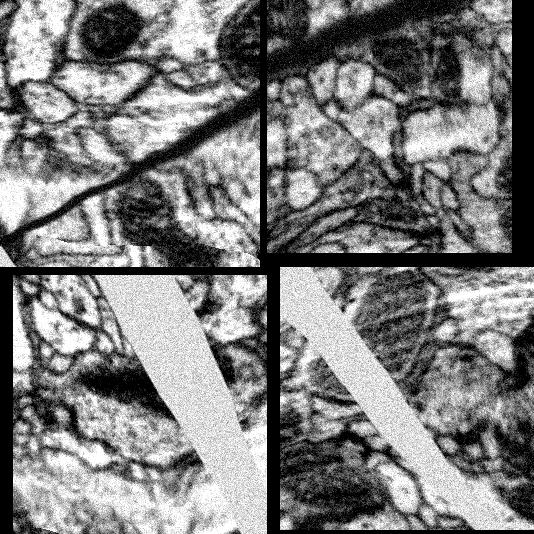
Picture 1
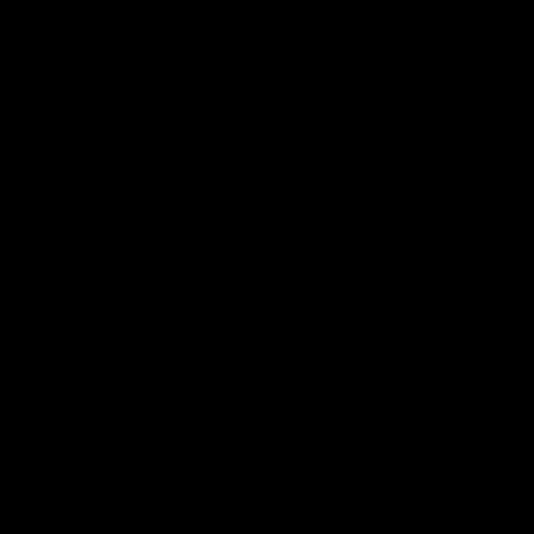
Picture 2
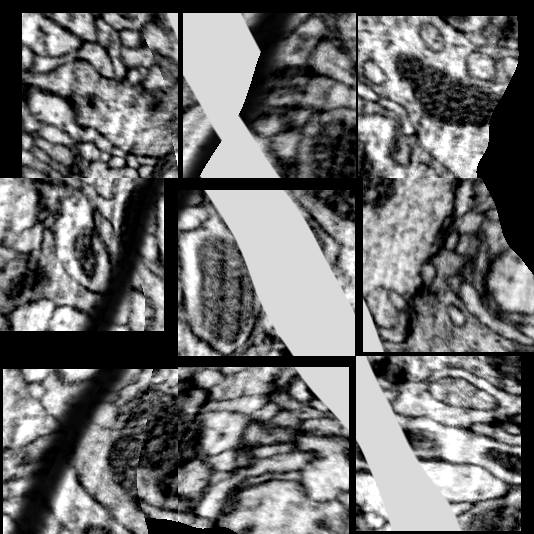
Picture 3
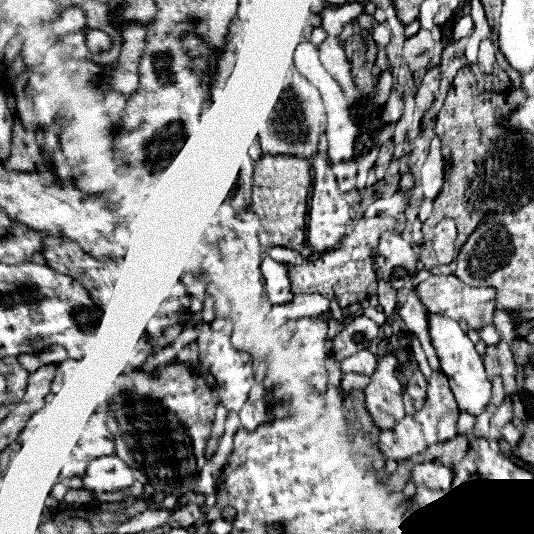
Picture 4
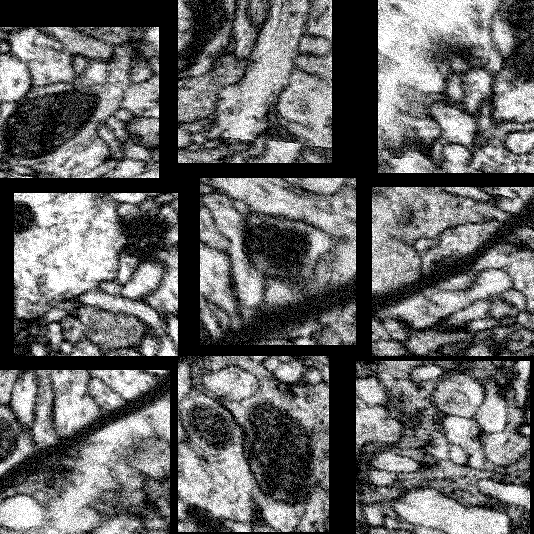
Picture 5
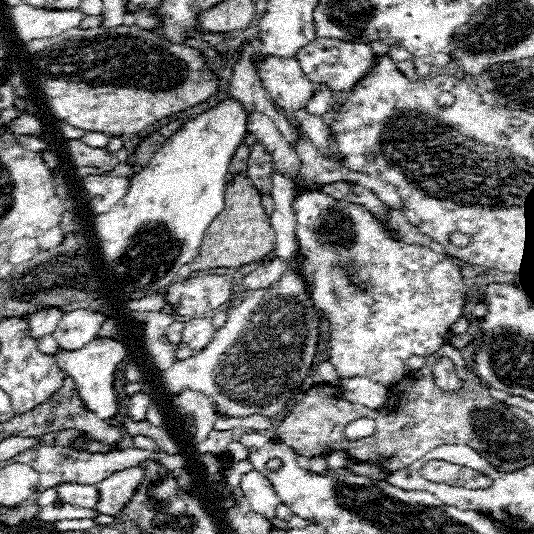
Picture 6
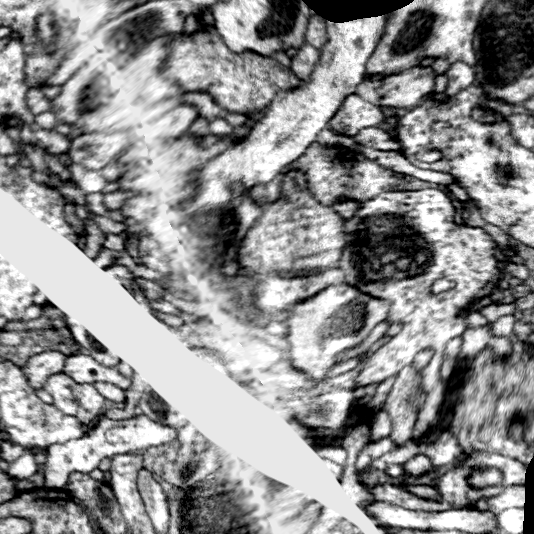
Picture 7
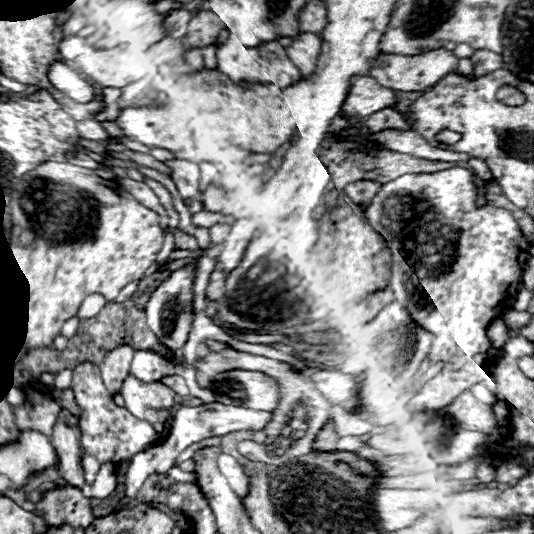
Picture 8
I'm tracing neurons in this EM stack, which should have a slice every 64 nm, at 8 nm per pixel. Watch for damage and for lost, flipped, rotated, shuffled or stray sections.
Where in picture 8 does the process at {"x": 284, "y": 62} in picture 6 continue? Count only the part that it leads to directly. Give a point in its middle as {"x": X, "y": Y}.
{"x": 367, "y": 99}

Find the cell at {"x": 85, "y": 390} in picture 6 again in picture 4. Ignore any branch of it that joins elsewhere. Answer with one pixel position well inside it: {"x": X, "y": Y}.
{"x": 384, "y": 402}

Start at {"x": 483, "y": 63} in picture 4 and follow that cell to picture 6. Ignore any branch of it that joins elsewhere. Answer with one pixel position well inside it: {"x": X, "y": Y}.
{"x": 262, "y": 496}

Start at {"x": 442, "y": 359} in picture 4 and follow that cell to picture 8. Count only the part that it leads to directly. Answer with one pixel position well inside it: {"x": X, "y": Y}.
{"x": 191, "y": 425}

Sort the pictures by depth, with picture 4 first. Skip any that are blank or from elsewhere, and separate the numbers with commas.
4, 5, 7, 8, 3, 1, 6

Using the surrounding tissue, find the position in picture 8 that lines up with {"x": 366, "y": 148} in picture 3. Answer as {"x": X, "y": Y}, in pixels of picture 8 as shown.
{"x": 434, "y": 200}

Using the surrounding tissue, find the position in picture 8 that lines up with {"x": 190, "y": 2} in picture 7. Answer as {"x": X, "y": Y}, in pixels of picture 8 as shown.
{"x": 188, "y": 54}

